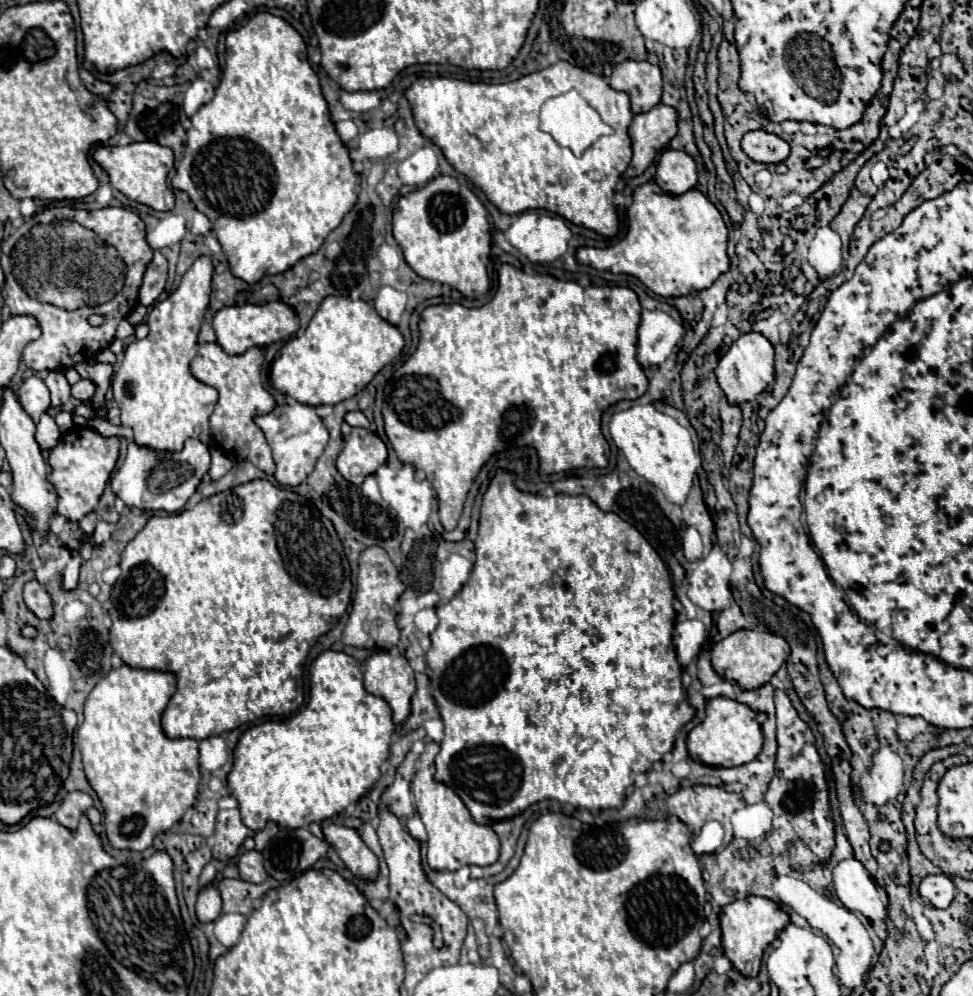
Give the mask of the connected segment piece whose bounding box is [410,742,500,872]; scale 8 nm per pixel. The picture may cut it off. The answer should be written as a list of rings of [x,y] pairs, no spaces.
[[[428,742],[426,750],[418,758],[418,772],[412,780],[412,794],[416,802],[416,810],[428,832],[428,866],[432,870],[458,870],[462,866],[490,866],[498,860],[500,840],[490,826],[476,824],[464,806],[464,802],[450,790],[446,784],[434,780],[434,756],[440,746],[436,742]]]

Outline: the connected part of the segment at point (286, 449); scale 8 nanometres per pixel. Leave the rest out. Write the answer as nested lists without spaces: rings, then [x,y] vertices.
[[[284,404],[276,406],[270,414],[258,416],[256,424],[262,428],[270,448],[272,448],[272,458],[276,464],[274,478],[282,486],[298,486],[302,484],[308,474],[314,470],[314,464],[318,456],[324,452],[328,444],[328,432],[318,414],[314,412],[312,406],[306,404]]]

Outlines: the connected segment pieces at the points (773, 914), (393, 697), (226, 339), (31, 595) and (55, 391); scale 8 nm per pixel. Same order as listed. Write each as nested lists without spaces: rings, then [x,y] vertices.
[[[748,896],[742,900],[734,900],[724,906],[720,912],[720,928],[722,928],[722,948],[726,958],[732,962],[734,970],[738,970],[746,978],[754,978],[760,970],[762,954],[768,944],[774,942],[778,932],[790,924],[788,914],[772,900],[760,896]]]
[[[390,652],[370,656],[364,664],[364,688],[390,704],[396,726],[410,716],[410,698],[416,692],[416,682],[404,656],[392,658]]]
[[[274,300],[274,302],[268,302],[268,304],[262,304],[262,306],[256,306],[256,304],[246,304],[246,306],[228,306],[228,308],[222,308],[216,312],[214,316],[214,332],[218,336],[218,344],[222,346],[222,350],[230,356],[236,356],[236,354],[244,354],[248,348],[252,346],[258,346],[258,348],[264,348],[272,342],[278,342],[278,340],[284,340],[284,338],[290,338],[292,334],[296,334],[298,330],[298,316],[294,312],[294,308],[290,308],[288,304],[280,302],[280,300]]]
[[[36,578],[24,584],[24,602],[40,620],[52,616],[52,600]]]
[[[50,372],[44,382],[48,384],[52,408],[60,408],[70,400],[70,384],[62,372]]]

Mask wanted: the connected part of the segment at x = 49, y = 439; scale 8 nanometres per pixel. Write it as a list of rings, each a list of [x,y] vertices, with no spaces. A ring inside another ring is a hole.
[[[48,412],[42,414],[40,422],[36,424],[36,440],[38,440],[42,450],[54,448],[58,444],[58,440],[60,440],[60,430],[58,430],[54,418]]]

